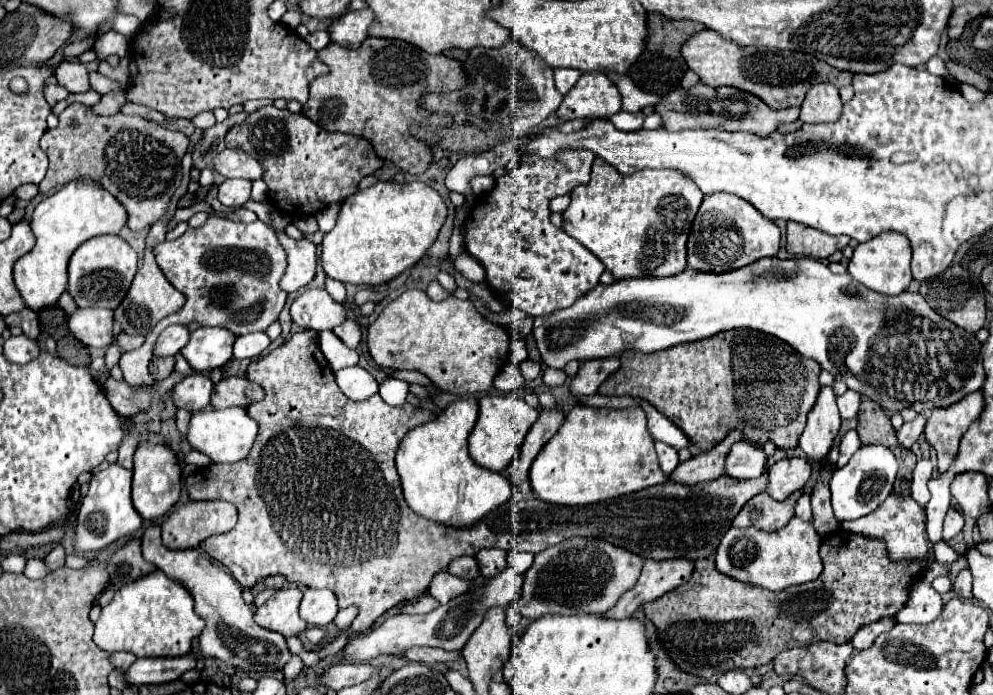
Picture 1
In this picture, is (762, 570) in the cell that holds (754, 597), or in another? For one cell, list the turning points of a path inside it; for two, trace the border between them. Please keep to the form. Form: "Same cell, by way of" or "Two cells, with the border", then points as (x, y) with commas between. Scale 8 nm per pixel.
Two cells, with the border (714, 556), (717, 569), (721, 573), (741, 583), (758, 585), (760, 588), (765, 588), (772, 592), (784, 591), (792, 586), (805, 584), (816, 579)

